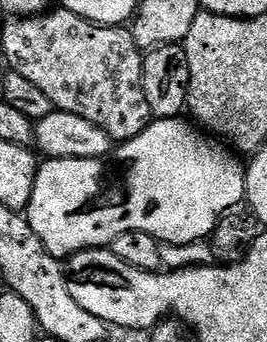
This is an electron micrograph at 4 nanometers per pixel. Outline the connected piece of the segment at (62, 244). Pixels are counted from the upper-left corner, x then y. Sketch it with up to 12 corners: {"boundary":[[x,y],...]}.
{"boundary":[[190,120],[38,166],[52,257],[210,238],[244,162]]}

